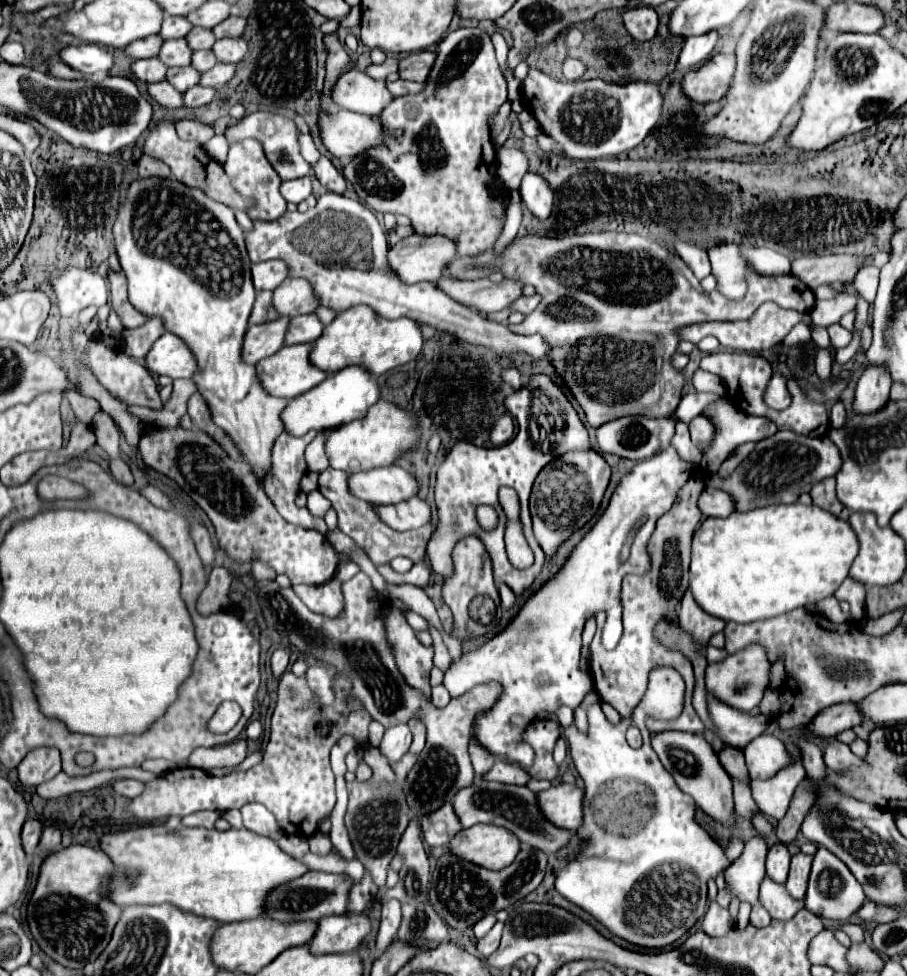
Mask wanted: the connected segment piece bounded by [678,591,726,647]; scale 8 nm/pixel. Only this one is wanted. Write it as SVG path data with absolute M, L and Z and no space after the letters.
M690 591L684 595L684 601L680 603L678 617L680 617L680 627L684 629L684 633L688 633L698 647L706 647L710 637L720 633L726 627L722 619L704 613L692 599Z

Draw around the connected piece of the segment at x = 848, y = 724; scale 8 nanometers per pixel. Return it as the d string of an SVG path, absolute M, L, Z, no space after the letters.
M844 701L844 703L836 703L836 705L824 709L824 713L818 713L816 721L812 721L812 725L808 725L808 731L812 737L830 739L836 733L842 733L846 729L860 725L862 721L864 721L864 713L862 713L860 703Z

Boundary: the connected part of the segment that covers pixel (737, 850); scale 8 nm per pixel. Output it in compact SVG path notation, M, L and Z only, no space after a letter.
M732 837L732 839L730 839L730 845L728 845L728 849L726 849L726 857L728 857L728 861L734 863L734 861L742 855L742 851L744 851L744 843L738 843L738 839Z

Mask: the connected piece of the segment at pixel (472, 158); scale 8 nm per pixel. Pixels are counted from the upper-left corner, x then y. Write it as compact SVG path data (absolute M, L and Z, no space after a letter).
M464 27L448 33L448 37L438 45L438 57L432 73L428 75L426 89L418 95L404 95L392 101L384 113L374 119L382 121L388 131L400 129L402 137L390 137L384 149L364 153L352 163L344 165L342 173L332 165L328 157L320 157L314 165L316 179L334 193L344 193L346 181L352 183L354 191L372 209L380 213L406 215L418 235L444 233L446 237L456 237L458 255L480 255L494 247L498 235L504 227L506 217L506 191L496 185L496 149L490 143L488 117L506 101L506 79L498 67L494 45L486 31L478 27Z

